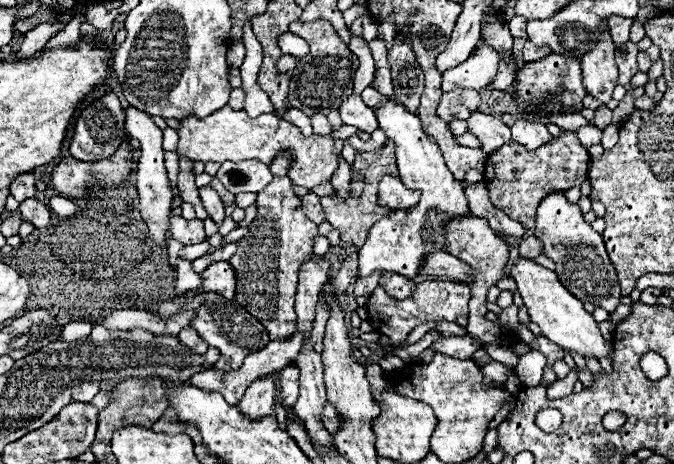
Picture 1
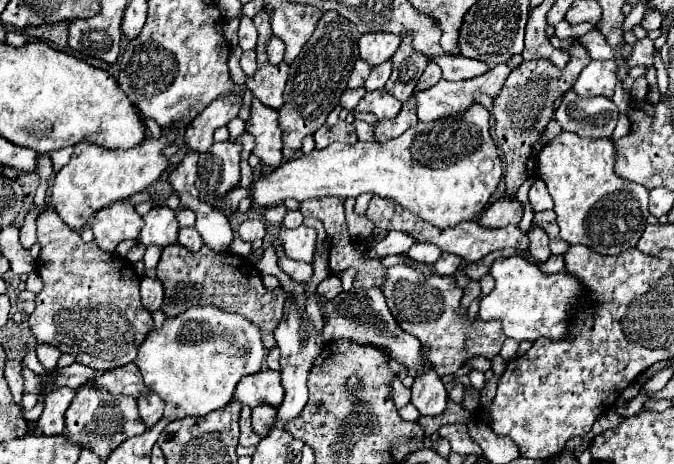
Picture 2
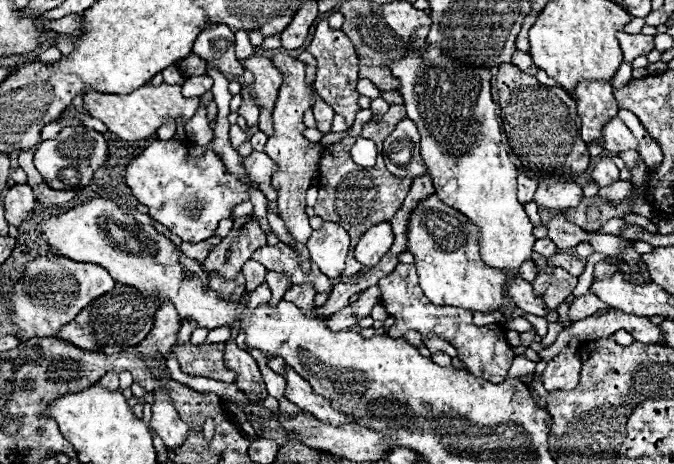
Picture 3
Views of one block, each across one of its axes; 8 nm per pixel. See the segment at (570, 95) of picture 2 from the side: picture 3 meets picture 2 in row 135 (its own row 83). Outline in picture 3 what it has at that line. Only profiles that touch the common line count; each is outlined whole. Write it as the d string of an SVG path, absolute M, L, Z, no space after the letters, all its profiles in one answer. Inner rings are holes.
M580 80L572 92L576 100L576 110L582 120L582 138L590 144L594 140L602 140L600 128L614 118L618 112L618 104L612 94L612 82L604 80Z

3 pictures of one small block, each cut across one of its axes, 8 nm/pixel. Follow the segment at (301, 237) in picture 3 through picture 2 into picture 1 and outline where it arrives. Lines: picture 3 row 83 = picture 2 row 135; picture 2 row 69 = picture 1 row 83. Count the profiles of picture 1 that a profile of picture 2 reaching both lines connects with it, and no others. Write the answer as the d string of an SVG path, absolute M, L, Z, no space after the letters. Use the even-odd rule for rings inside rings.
M328 20L314 22L296 22L290 24L290 32L304 38L310 44L308 56L300 60L290 76L290 104L292 108L302 110L304 114L322 112L328 114L332 108L340 108L340 104L352 96L352 78L358 68L358 58L348 50L348 46L340 40Z

